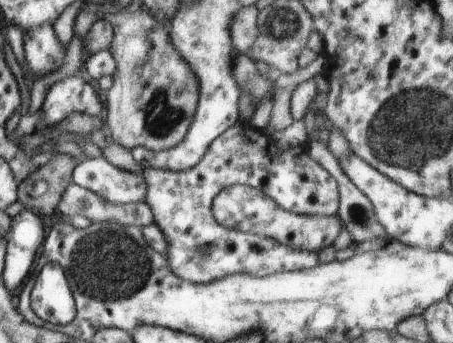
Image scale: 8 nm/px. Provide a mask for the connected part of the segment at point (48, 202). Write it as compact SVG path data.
M70 155L47 160L42 168L29 174L28 180L16 182L18 201L38 216L52 216L67 186L73 182L76 166L78 163Z

